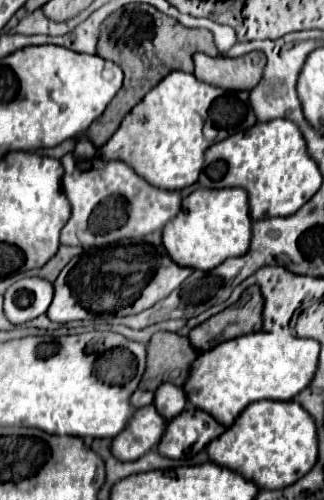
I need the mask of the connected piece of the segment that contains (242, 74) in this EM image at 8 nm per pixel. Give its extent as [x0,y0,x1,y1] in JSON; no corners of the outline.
[194,52,266,90]

